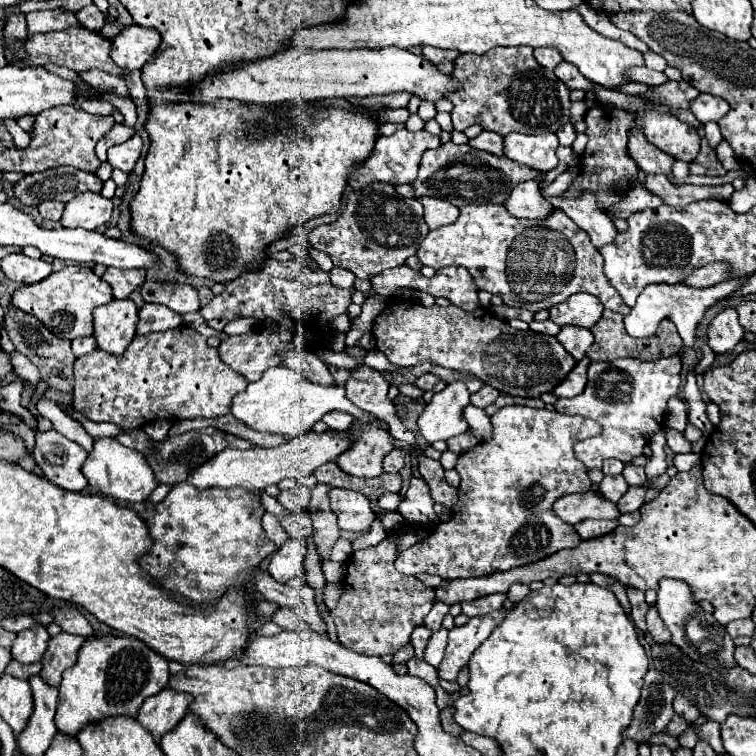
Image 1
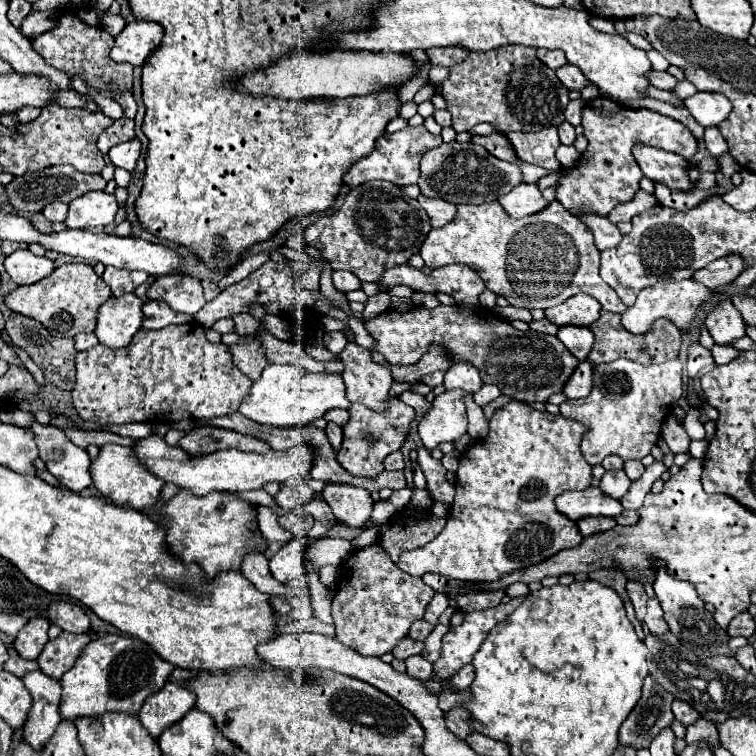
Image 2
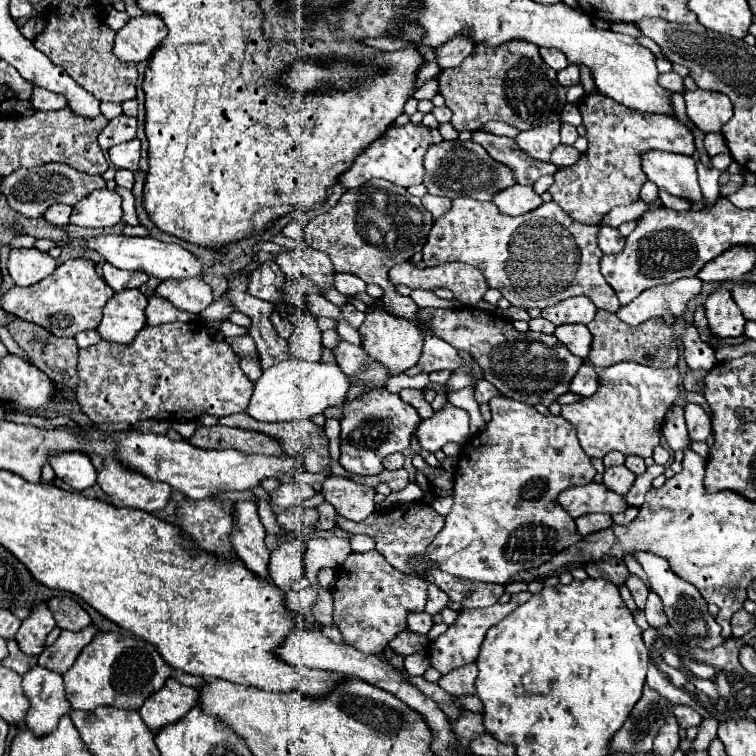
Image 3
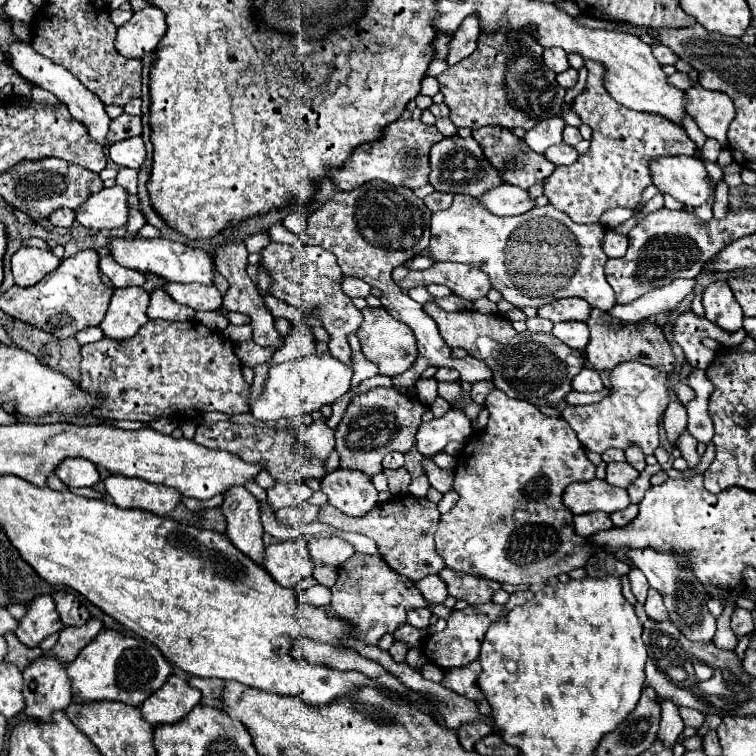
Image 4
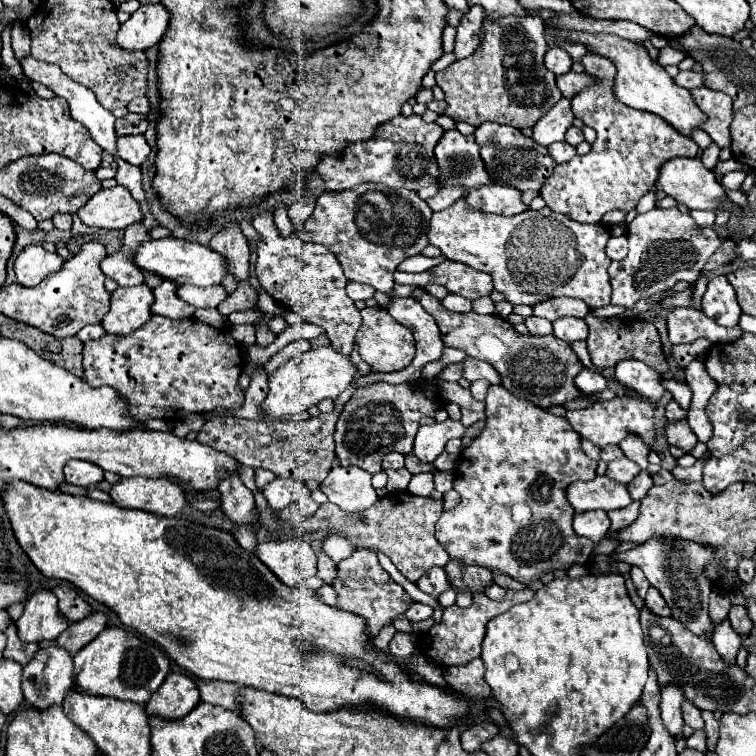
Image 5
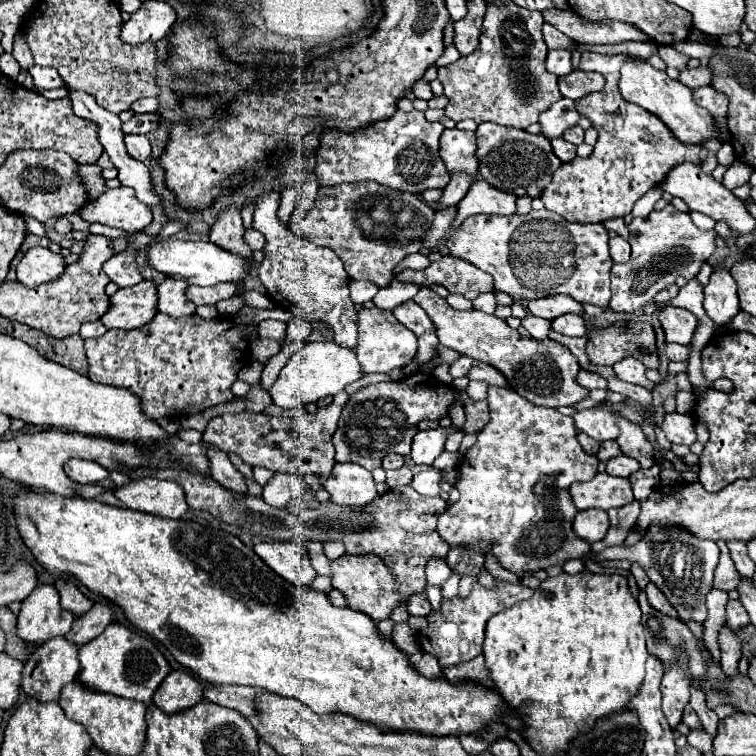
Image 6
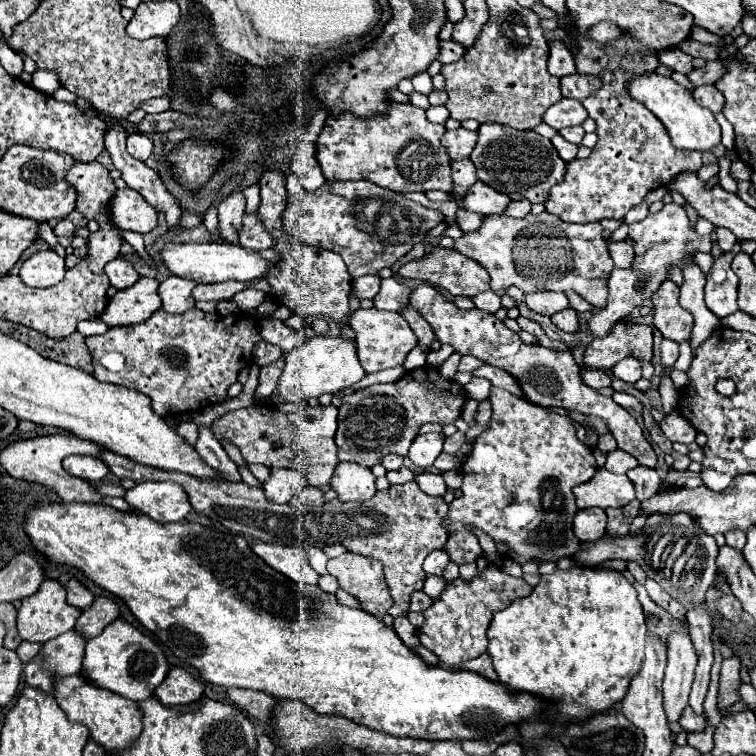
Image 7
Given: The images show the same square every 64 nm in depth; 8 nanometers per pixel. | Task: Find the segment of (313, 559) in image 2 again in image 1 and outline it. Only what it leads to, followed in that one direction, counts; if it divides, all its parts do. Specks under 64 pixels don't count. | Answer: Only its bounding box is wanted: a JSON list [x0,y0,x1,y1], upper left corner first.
[328,538,352,562]

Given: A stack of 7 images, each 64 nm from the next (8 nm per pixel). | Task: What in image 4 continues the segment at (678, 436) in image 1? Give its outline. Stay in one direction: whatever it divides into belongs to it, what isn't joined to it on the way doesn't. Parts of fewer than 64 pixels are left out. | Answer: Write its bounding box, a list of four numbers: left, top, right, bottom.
[664,402,686,444]

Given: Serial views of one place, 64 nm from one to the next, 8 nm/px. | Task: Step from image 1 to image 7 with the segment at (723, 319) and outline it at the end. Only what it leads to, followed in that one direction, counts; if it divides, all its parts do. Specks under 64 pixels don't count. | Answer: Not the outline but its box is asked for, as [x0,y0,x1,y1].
[706,240,740,318]

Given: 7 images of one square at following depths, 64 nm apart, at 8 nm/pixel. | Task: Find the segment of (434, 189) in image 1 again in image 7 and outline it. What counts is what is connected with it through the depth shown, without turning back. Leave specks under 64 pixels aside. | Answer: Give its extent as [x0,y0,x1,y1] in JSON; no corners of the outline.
[442,128,476,160]

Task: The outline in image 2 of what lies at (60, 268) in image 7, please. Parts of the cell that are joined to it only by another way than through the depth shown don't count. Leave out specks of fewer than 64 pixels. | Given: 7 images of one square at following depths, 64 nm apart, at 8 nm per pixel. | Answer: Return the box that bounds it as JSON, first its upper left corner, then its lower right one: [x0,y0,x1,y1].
[4,250,54,286]

